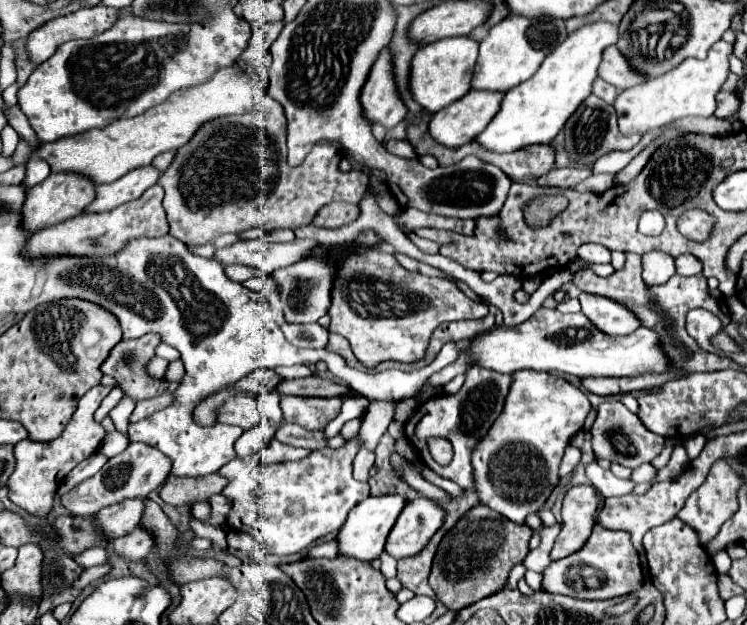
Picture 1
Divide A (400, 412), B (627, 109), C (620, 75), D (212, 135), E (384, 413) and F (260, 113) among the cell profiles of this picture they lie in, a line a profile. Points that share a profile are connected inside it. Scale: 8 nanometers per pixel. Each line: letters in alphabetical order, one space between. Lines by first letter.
A
B
C
D F
E

